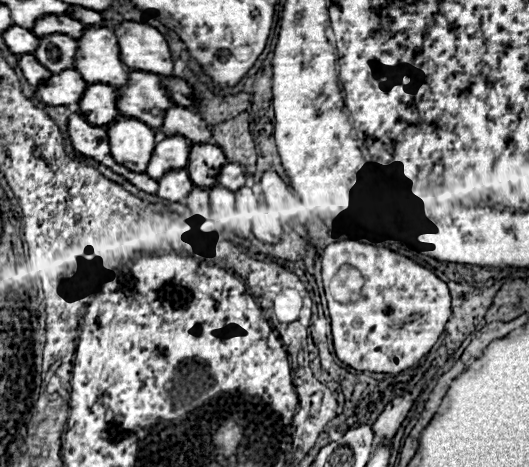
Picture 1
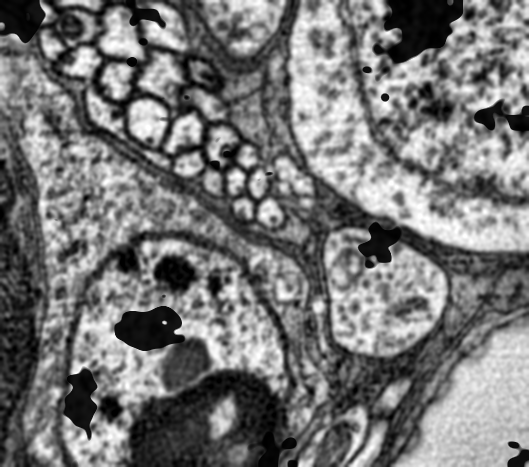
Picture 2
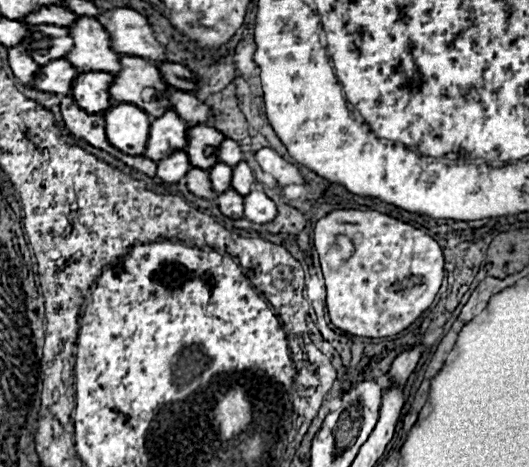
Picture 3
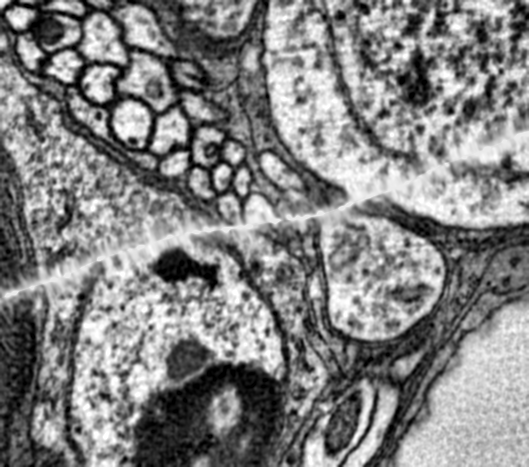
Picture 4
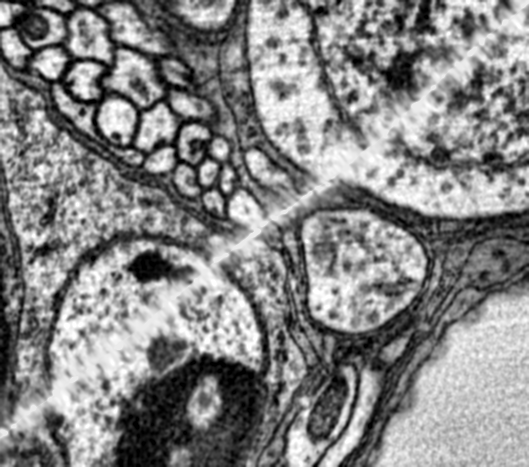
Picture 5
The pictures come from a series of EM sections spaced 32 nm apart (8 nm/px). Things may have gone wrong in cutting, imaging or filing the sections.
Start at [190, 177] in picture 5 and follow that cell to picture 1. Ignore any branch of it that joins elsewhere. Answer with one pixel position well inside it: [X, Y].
[197, 201]

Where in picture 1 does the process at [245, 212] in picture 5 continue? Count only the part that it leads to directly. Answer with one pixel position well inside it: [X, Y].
[267, 228]

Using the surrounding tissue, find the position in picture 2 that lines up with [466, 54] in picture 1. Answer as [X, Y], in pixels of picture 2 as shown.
[483, 42]

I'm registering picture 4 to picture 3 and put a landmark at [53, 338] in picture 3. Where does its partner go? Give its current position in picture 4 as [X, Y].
[51, 322]

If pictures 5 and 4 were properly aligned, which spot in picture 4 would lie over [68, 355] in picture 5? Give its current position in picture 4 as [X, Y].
[93, 355]

